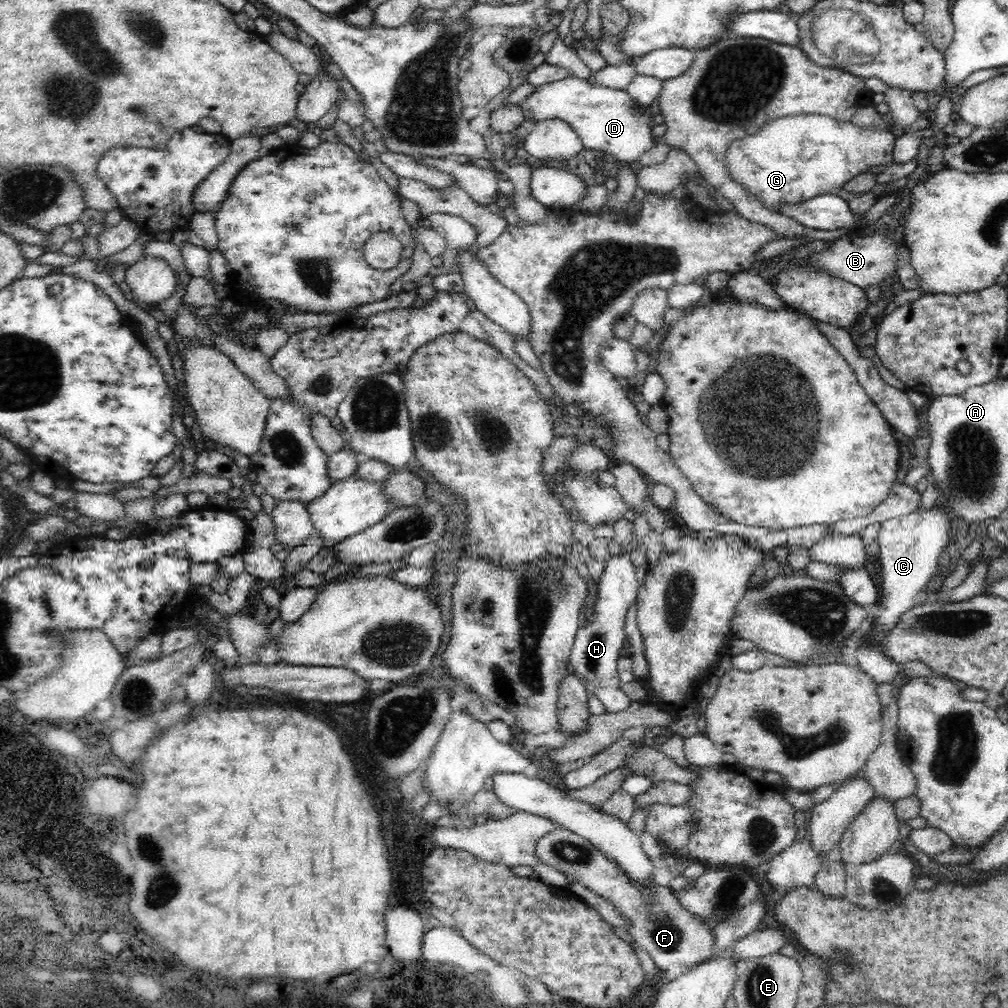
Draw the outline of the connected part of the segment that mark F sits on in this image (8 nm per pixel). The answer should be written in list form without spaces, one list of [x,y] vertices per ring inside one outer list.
[[[566,829],[546,833],[534,842],[534,846],[540,862],[556,868],[571,880],[577,880],[586,889],[608,900],[628,921],[632,921],[634,926],[630,936],[642,946],[644,952],[654,958],[658,970],[668,970],[672,964],[690,969],[709,961],[713,954],[711,929],[679,906],[669,886],[660,887],[656,884],[652,888],[637,888],[626,875],[620,873],[612,859],[604,857],[587,840]]]

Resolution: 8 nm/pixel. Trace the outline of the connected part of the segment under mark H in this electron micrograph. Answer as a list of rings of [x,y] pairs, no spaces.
[[[622,548],[622,552],[605,562],[605,569],[600,582],[597,584],[596,603],[592,607],[592,613],[583,628],[577,630],[575,641],[569,653],[569,668],[573,668],[584,680],[590,680],[594,684],[596,697],[604,705],[604,713],[619,713],[625,711],[632,700],[622,692],[619,687],[616,664],[620,658],[620,650],[626,640],[624,631],[624,618],[626,610],[636,599],[636,574],[631,563],[628,548]]]

